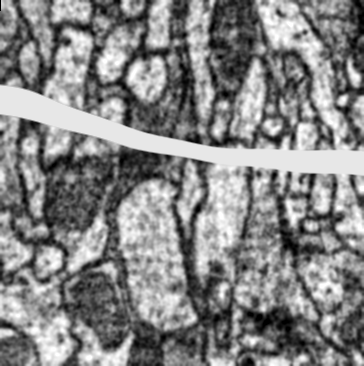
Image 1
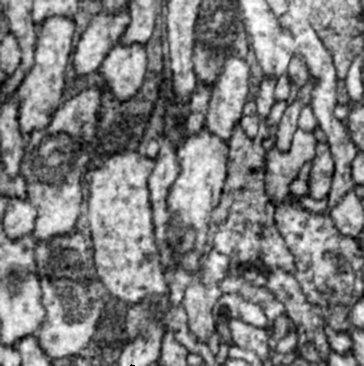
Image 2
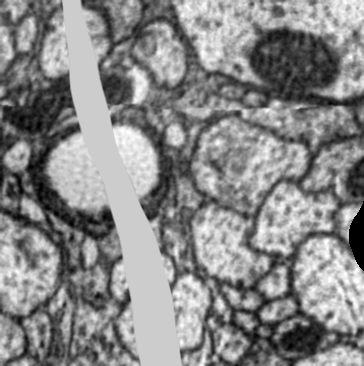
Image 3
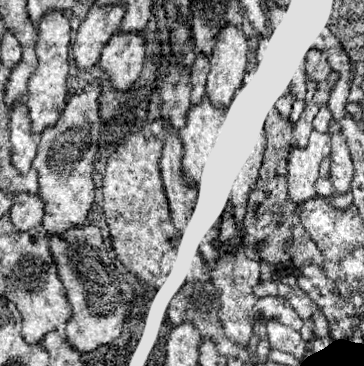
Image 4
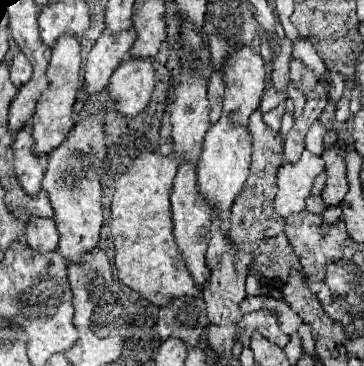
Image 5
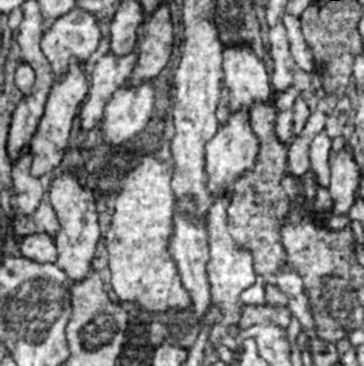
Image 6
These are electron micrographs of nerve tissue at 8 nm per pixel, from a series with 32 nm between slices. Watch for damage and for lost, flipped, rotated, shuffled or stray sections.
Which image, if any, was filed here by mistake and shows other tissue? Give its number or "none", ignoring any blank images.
3

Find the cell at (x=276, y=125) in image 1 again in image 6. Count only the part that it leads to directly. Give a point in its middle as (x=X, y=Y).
(x=286, y=121)

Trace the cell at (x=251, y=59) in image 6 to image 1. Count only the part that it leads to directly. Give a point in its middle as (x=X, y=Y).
(x=250, y=105)

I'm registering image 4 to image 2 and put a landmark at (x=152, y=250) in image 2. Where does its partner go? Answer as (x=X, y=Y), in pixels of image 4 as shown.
(x=174, y=233)

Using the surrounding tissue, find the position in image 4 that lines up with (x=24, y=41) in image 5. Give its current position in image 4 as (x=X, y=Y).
(x=12, y=22)

